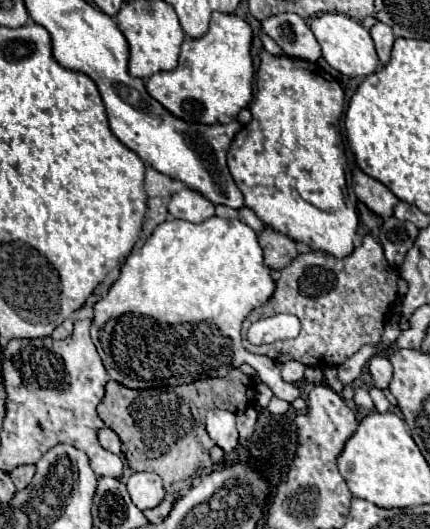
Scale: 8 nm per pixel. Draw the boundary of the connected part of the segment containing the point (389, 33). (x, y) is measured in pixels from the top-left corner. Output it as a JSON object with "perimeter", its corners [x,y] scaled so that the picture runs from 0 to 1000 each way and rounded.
{"perimeter":[[[877,42],[863,57],[863,72],[877,87],[877,106],[881,106],[881,117],[886,121],[900,121],[905,110],[909,110],[909,91],[914,91],[914,79],[919,79],[919,68],[914,68],[914,57],[891,45],[891,42]]]}

